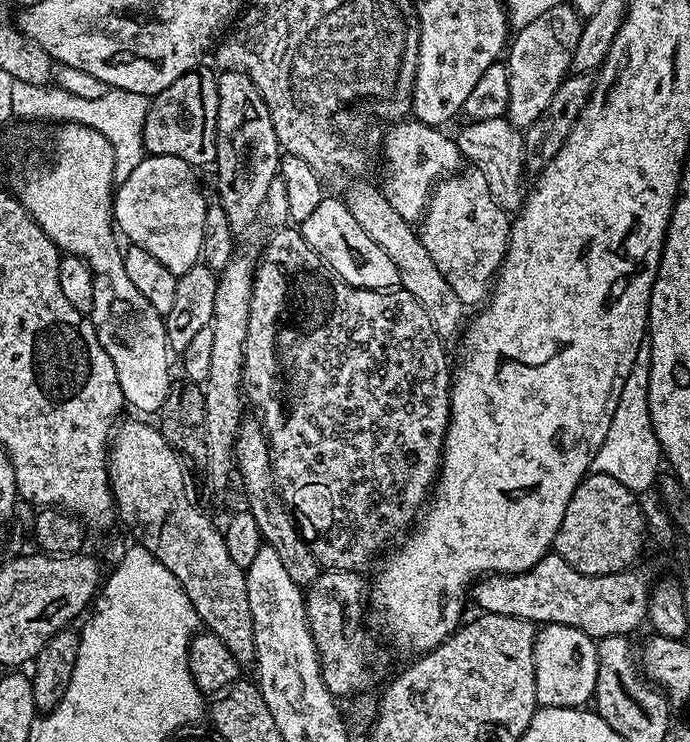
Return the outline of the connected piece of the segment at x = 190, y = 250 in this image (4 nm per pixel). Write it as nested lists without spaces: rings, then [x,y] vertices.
[[[148,154],[141,164],[134,166],[130,178],[126,178],[114,194],[114,224],[128,235],[127,243],[158,258],[158,262],[177,277],[197,267],[201,259],[208,201],[205,194],[200,193],[192,172],[195,172],[193,165],[182,158]]]

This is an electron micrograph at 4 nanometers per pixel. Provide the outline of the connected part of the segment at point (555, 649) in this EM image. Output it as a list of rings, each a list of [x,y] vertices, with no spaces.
[[[546,624],[534,636],[532,670],[536,678],[536,704],[545,708],[578,708],[595,697],[599,674],[597,641],[582,629]]]

